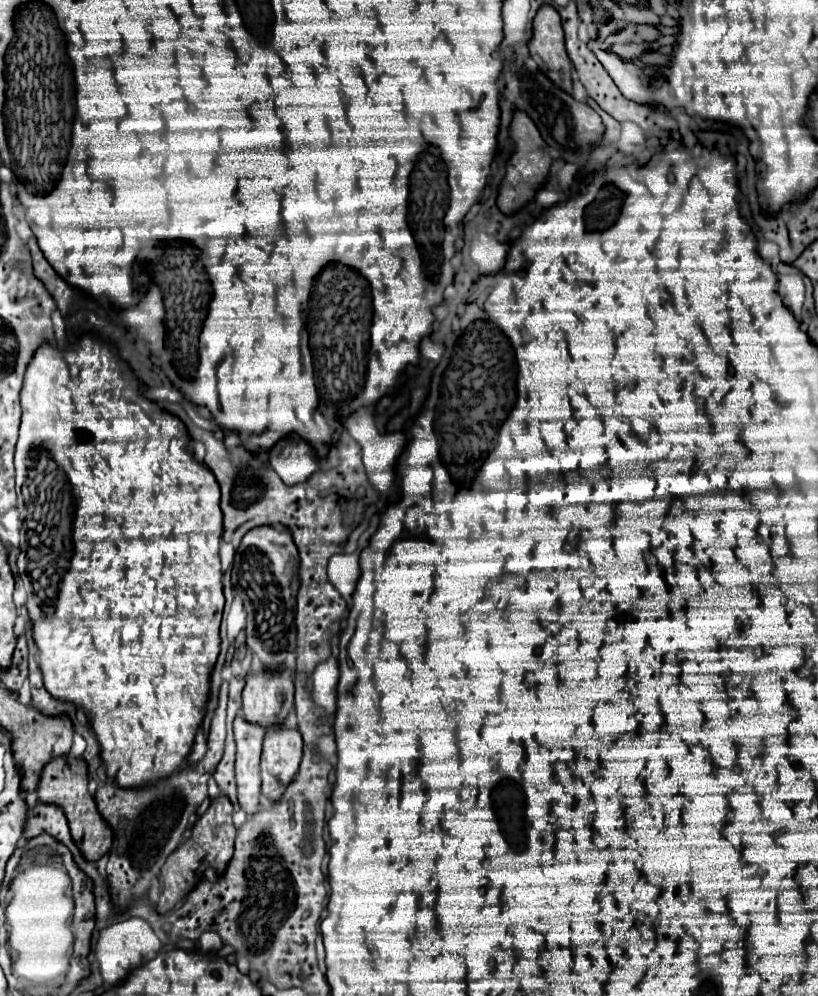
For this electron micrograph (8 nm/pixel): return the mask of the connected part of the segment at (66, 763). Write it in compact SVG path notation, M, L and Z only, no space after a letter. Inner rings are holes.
M55 757L53 761L49 761L45 765L45 769L41 771L41 779L39 779L39 787L37 787L37 799L43 803L55 803L65 811L65 815L69 819L71 835L73 835L75 843L79 845L81 853L89 861L97 861L101 855L105 855L111 849L113 829L97 811L95 799L87 789L87 763L83 759Z

